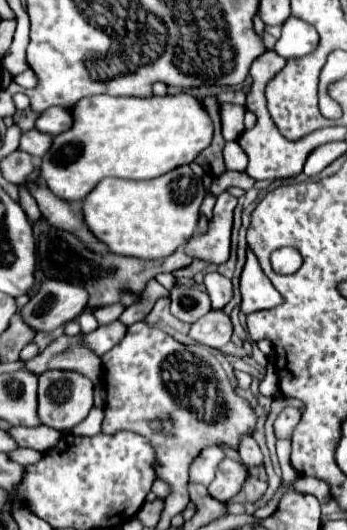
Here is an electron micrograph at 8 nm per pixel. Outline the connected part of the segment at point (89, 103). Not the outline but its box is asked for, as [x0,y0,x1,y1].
[40,93,212,203]

